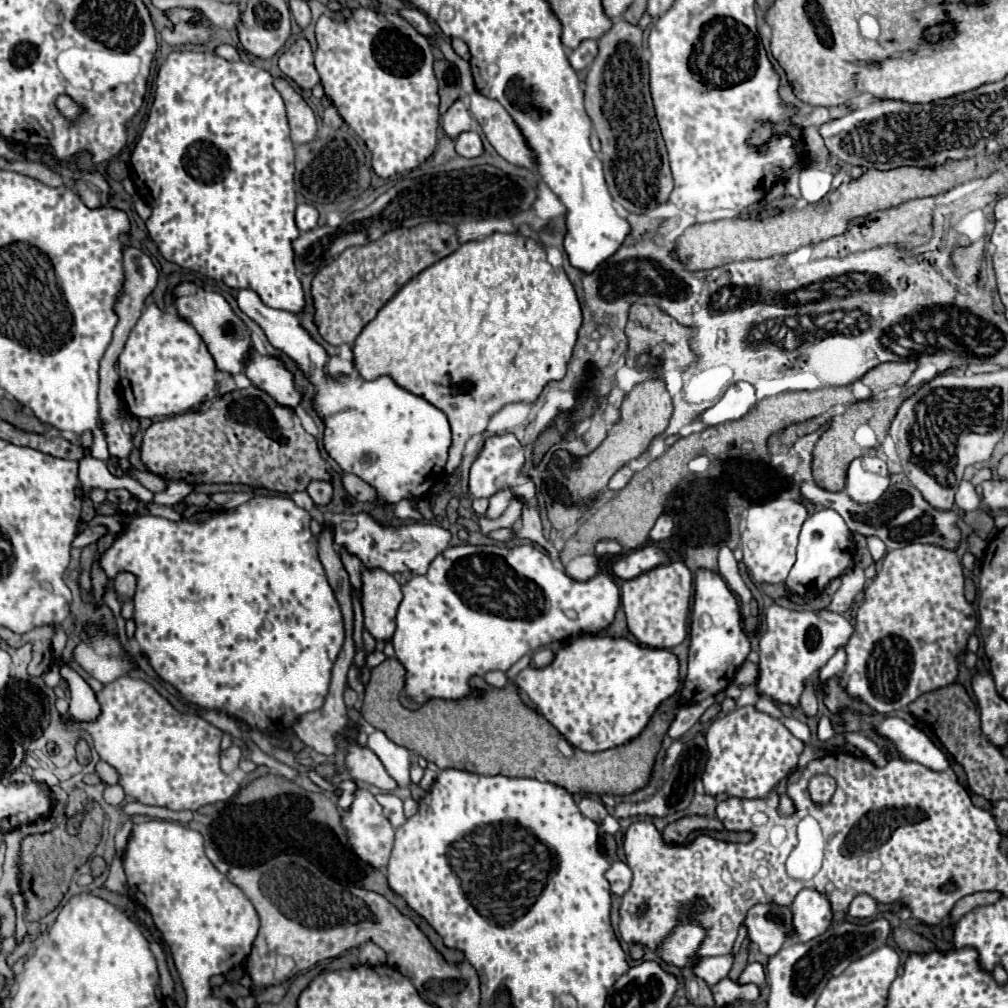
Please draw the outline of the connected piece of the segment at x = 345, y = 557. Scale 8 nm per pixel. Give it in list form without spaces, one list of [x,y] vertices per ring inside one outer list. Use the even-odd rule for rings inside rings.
[[[342,550],[340,556],[342,556],[342,562],[344,562],[344,568],[346,568],[348,574],[350,574],[352,588],[354,588],[356,596],[360,598],[360,596],[362,596],[362,562],[360,562],[356,556],[350,556],[346,550]]]

